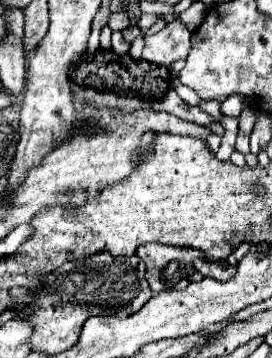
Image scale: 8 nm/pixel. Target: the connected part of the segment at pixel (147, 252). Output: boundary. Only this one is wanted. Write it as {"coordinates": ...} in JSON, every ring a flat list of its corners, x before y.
{"coordinates":[[147,243,137,249,147,265,147,281,155,293,165,289,185,289,189,277,195,273,193,261,203,259,205,255,193,249,169,247,159,243]]}

